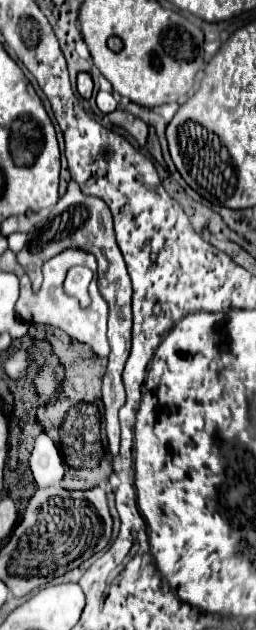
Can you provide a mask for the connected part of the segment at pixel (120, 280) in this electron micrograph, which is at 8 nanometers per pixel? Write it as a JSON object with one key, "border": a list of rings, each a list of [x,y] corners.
{"border":[[[71,180],[67,186],[67,192],[59,202],[47,212],[47,216],[33,228],[29,234],[29,240],[25,248],[17,254],[17,262],[25,268],[27,276],[31,278],[33,290],[37,292],[41,288],[43,276],[41,276],[41,266],[49,258],[61,254],[63,250],[85,250],[93,252],[97,262],[99,262],[98,287],[101,296],[109,304],[109,366],[103,376],[103,404],[105,404],[105,432],[107,432],[107,442],[109,442],[109,452],[115,456],[119,454],[119,420],[117,412],[125,402],[125,388],[121,382],[121,372],[127,362],[129,350],[131,350],[131,280],[121,256],[121,250],[115,242],[115,230],[113,230],[113,218],[107,208],[107,204],[99,198],[85,196],[79,186]]]}

